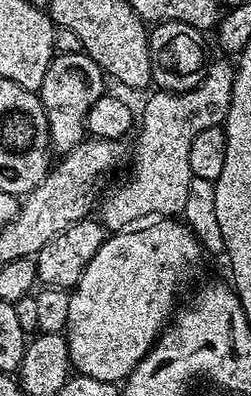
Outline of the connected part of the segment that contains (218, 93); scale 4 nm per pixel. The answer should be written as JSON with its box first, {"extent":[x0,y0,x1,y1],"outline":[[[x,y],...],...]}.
{"extent":[98,57,235,233],"outline":[[[220,57],[217,63],[216,60],[209,62],[208,69],[204,72],[203,81],[194,89],[189,91],[153,90],[153,95],[144,103],[144,112],[141,115],[139,112],[138,115],[140,144],[133,151],[131,148],[130,163],[132,159],[132,168],[129,169],[124,184],[114,188],[105,199],[103,196],[98,203],[99,222],[109,232],[118,233],[139,224],[141,221],[151,220],[153,217],[176,217],[183,212],[190,183],[193,179],[190,173],[190,144],[194,142],[194,137],[198,137],[198,133],[202,133],[202,129],[219,127],[223,124],[230,109],[230,97],[234,93],[235,76],[235,66],[227,58]]]}

